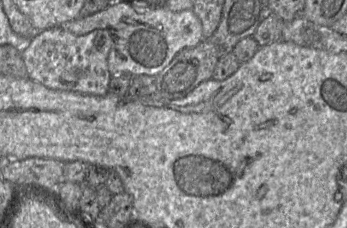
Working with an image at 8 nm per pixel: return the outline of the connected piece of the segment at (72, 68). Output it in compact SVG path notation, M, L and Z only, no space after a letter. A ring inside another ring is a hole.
M57 26L36 32L22 56L28 78L49 89L105 95L112 77L107 65L111 47L112 36L108 30L98 29L79 36Z

